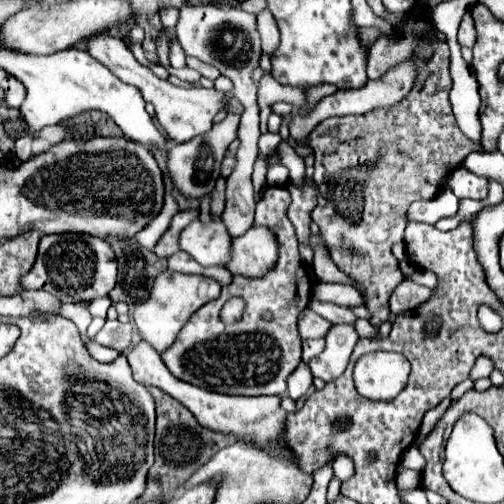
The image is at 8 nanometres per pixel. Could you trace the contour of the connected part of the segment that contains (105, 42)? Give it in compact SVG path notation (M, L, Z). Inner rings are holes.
M101 32L95 34L91 38L87 38L87 52L99 60L103 66L107 66L111 72L115 72L115 76L127 84L133 84L141 90L145 102L151 102L155 106L155 114L157 120L161 124L161 128L167 132L167 136L175 142L187 142L193 136L199 136L207 130L211 130L211 120L219 110L225 110L231 102L233 96L229 92L219 92L215 88L179 88L173 86L167 80L157 78L147 66L139 64L135 60L135 56L131 54L131 50L125 46L125 42L121 38L113 38L109 32Z

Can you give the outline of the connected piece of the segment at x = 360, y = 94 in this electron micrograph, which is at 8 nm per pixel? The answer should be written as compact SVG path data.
M401 62L397 66L393 66L383 78L379 80L369 80L363 88L359 90L339 90L337 94L331 94L331 96L325 96L313 110L309 110L305 116L301 116L299 112L293 112L291 114L291 122L289 122L289 132L291 132L291 138L299 144L299 146L305 146L305 148L311 148L307 144L307 136L311 134L311 130L331 118L331 116L347 116L347 114L363 114L363 112L369 112L373 108L381 108L381 106L391 106L391 104L397 104L399 100L403 100L411 86L413 86L413 80L415 80L415 66L411 62Z

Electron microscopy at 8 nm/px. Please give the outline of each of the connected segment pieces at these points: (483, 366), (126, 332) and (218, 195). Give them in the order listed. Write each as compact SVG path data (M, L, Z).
M479 356L477 362L475 362L475 366L473 366L473 370L471 370L471 378L479 380L483 376L489 376L493 372L493 368L495 366L493 366L493 360L489 356Z
M107 320L93 340L123 352L131 344L131 324L121 324L119 320Z
M221 176L213 188L213 208L211 214L221 214L225 208L225 178Z

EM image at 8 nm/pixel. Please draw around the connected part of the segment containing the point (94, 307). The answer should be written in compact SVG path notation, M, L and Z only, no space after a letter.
M105 296L105 298L95 298L95 300L89 302L89 312L91 312L92 316L101 316L101 318L105 318L109 306L111 306L111 300L109 300L107 296Z

